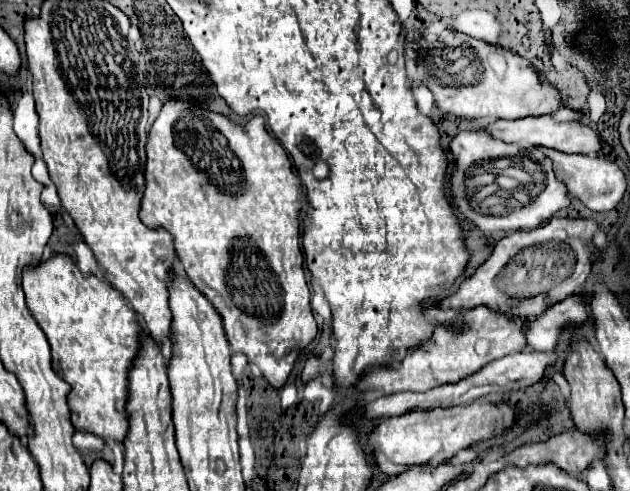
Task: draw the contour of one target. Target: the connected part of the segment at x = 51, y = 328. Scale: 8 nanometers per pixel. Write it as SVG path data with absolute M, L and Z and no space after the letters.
M52 255L52 259L40 263L40 267L28 267L24 271L22 285L26 293L26 305L52 347L52 367L72 387L68 405L72 409L72 423L76 431L88 431L104 441L112 439L122 443L128 433L128 373L138 357L140 335L144 331L138 315L126 305L126 299L120 295L120 291L94 275L82 277L78 265L66 255Z

